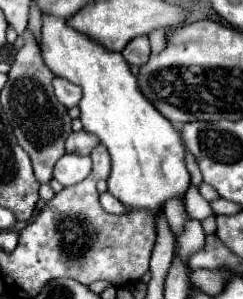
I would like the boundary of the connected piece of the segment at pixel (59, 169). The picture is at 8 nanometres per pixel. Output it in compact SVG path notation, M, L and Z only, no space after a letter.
M64 154L54 166L54 178L66 188L82 182L92 170L92 160L88 156Z

